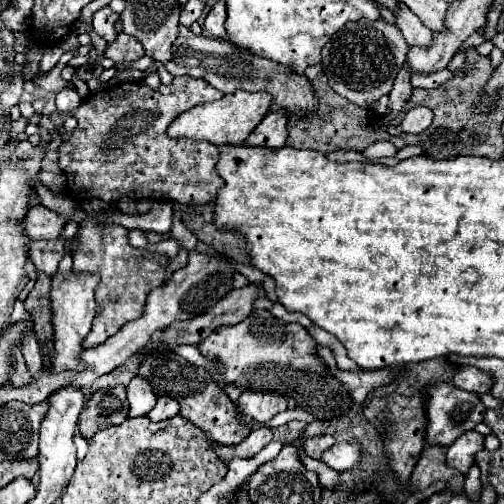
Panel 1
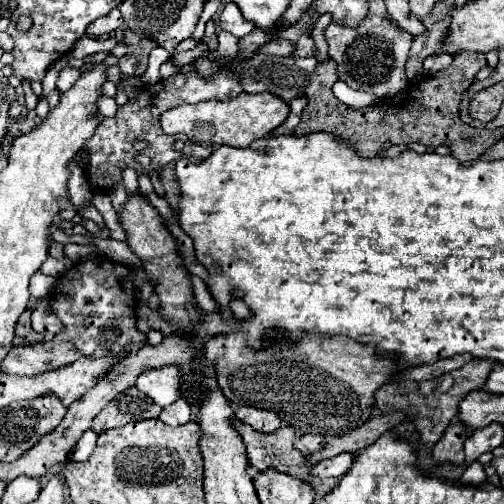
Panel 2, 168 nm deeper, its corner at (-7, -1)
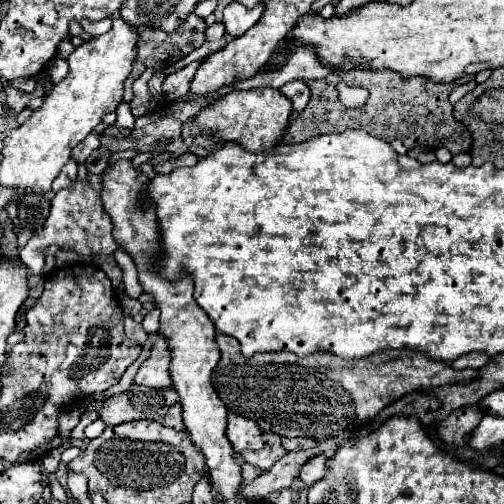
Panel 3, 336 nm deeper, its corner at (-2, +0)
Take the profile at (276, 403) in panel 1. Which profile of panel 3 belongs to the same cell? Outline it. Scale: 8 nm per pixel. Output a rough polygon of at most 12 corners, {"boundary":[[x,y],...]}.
{"boundary":[[229,413],[227,437],[235,453],[261,449],[263,431],[239,413]]}

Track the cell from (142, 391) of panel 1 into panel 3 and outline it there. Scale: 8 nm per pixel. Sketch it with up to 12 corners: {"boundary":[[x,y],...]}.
{"boundary":[[155,343],[137,385],[169,389],[169,349]]}

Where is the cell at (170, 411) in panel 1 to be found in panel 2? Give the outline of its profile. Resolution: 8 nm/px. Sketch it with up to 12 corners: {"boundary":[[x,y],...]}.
{"boundary":[[176,400],[162,410],[160,420],[180,426],[192,420],[190,404]]}

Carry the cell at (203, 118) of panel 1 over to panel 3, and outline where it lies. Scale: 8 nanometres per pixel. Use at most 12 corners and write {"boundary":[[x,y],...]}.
{"boundary":[[235,89],[183,125],[201,157],[227,141],[255,153],[281,141],[291,101]]}

